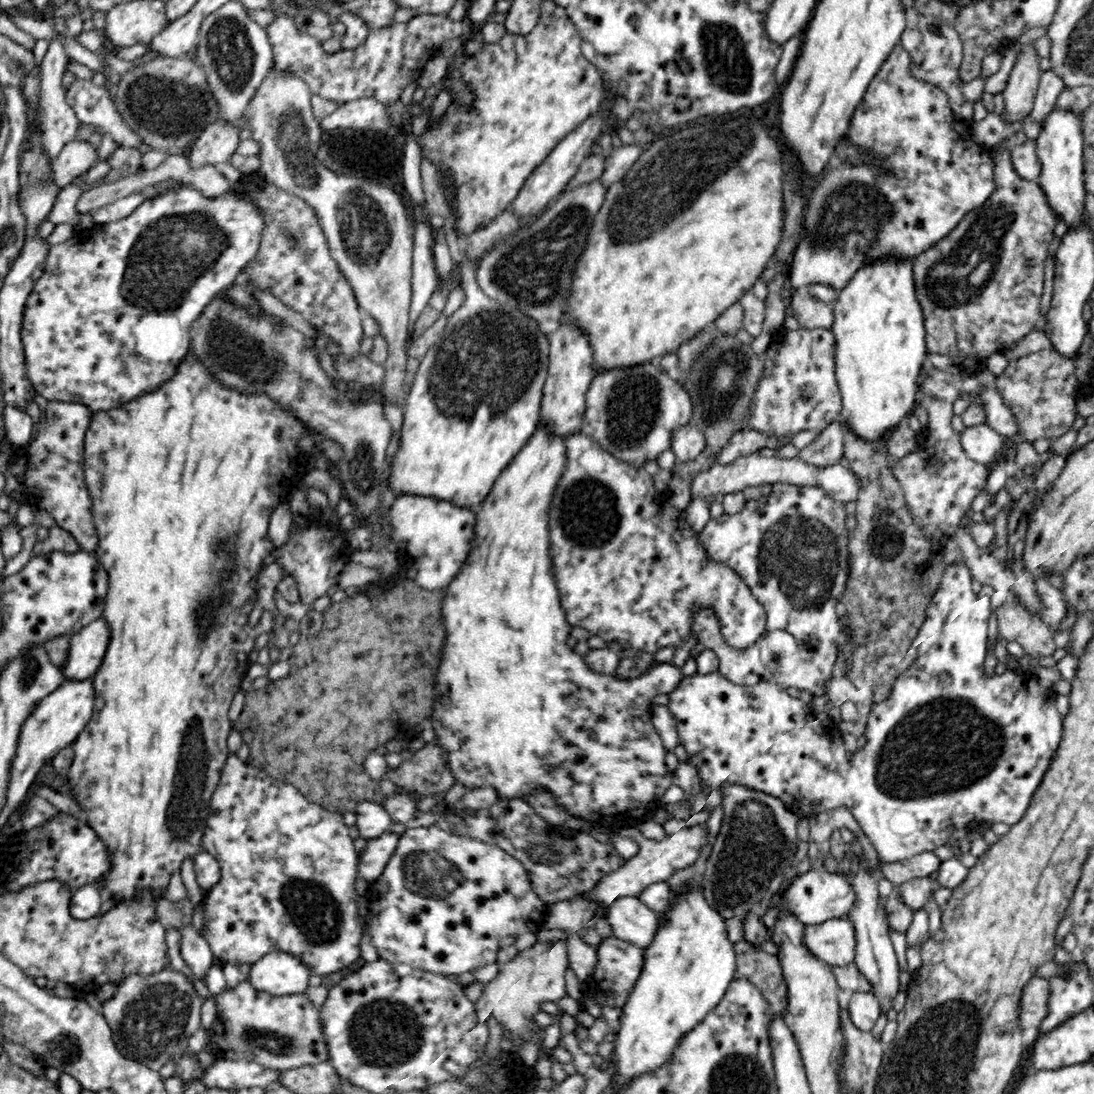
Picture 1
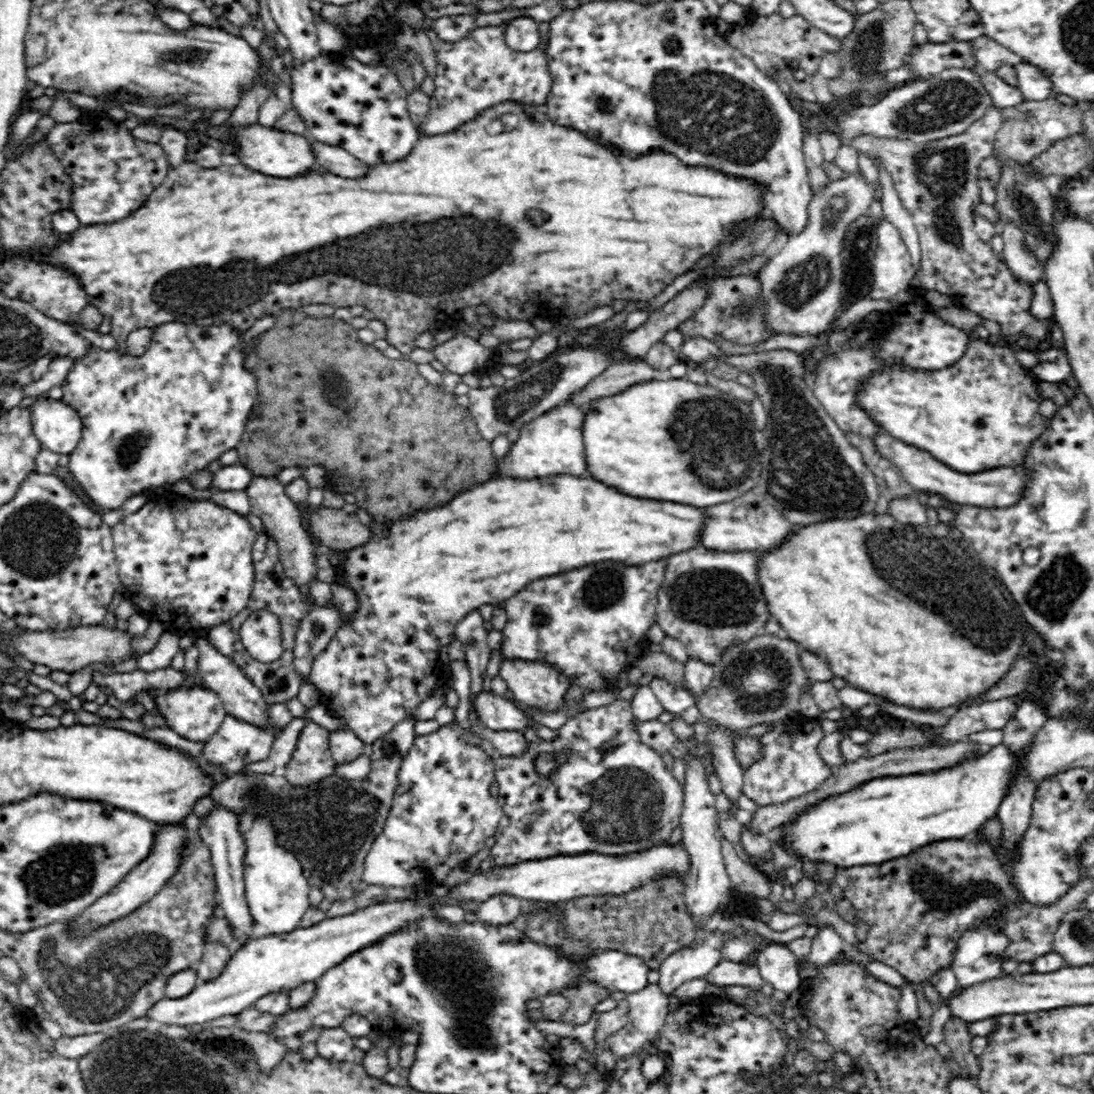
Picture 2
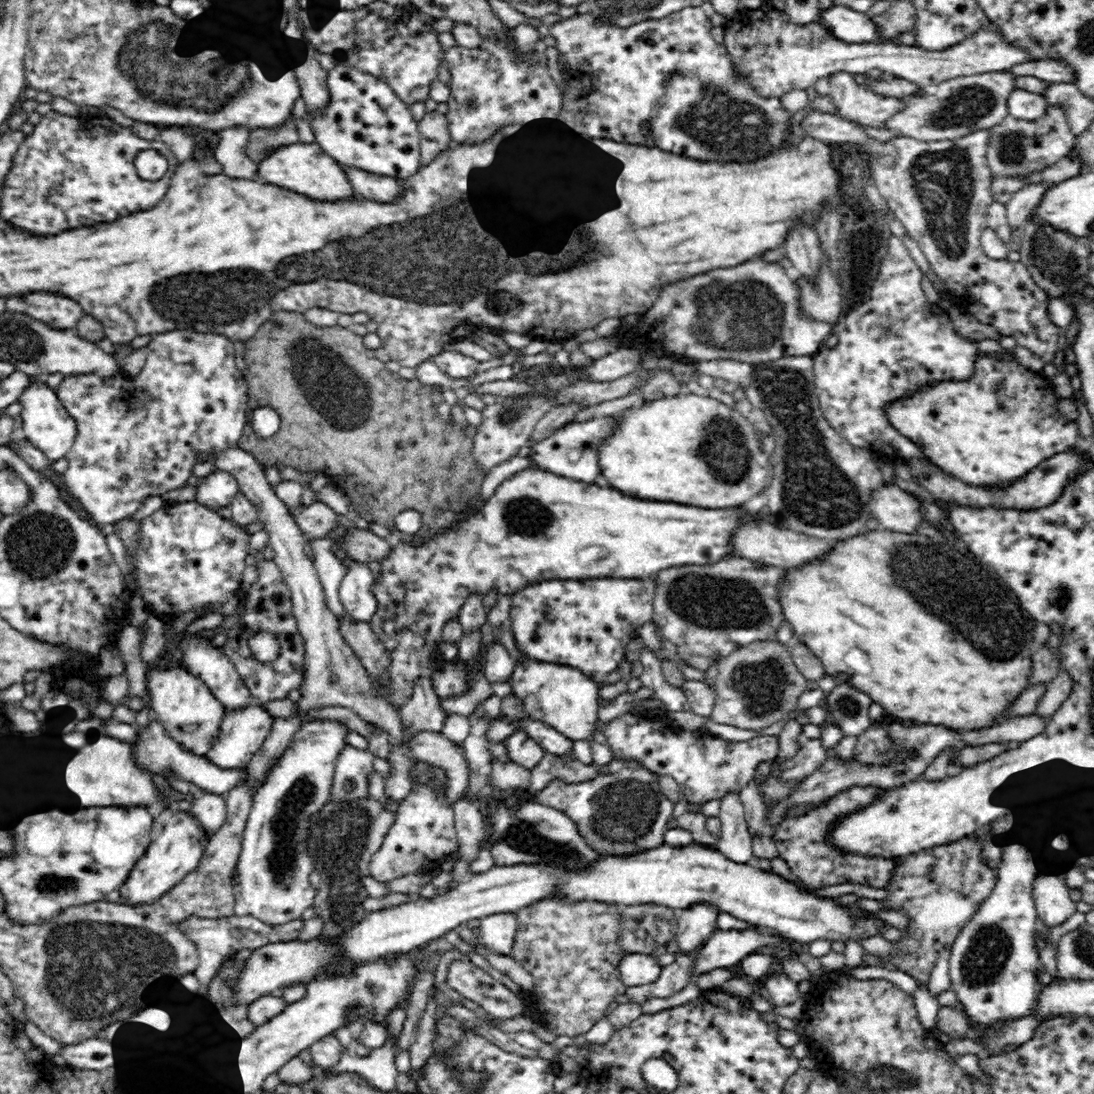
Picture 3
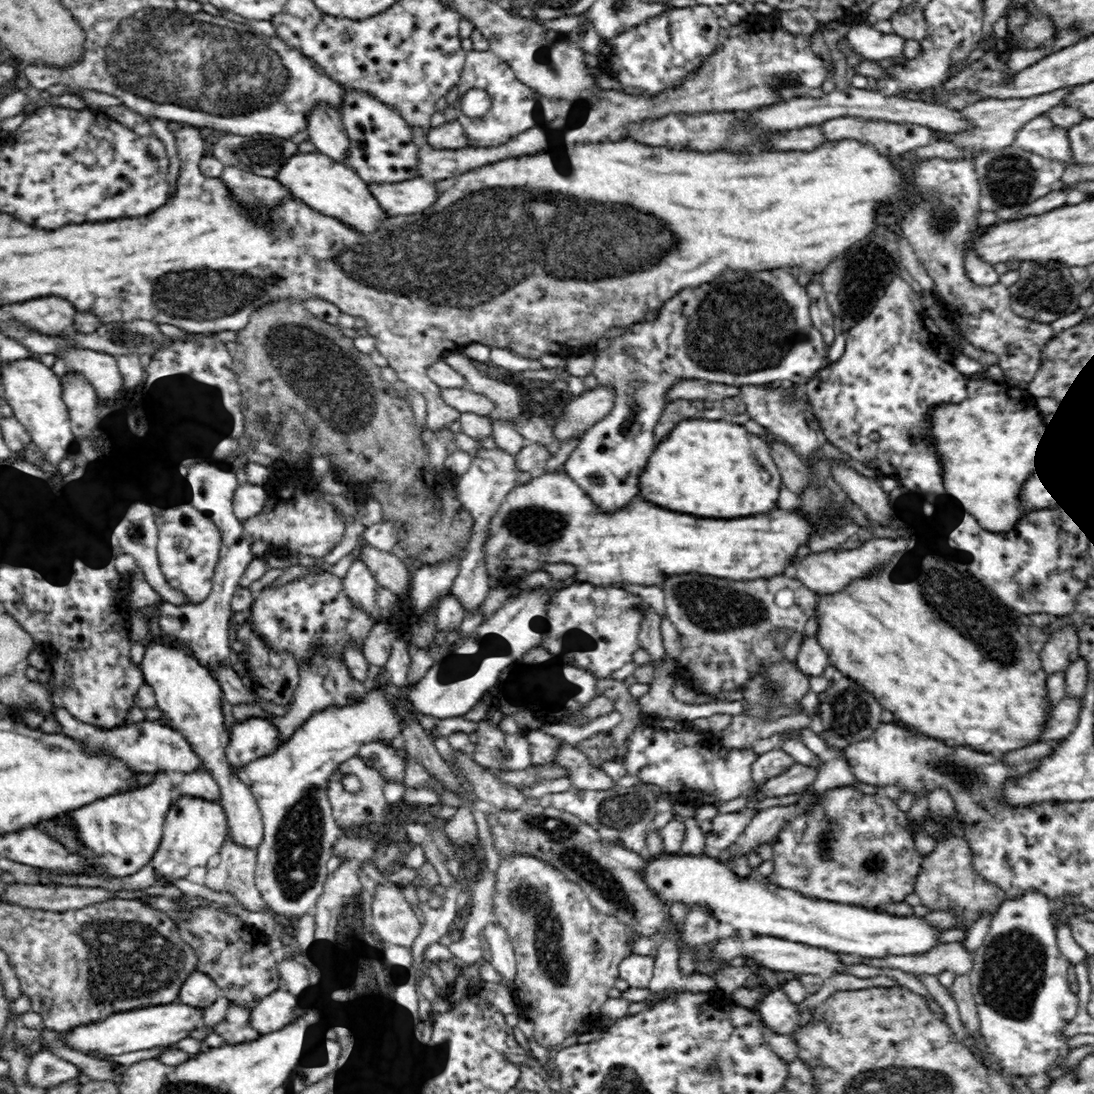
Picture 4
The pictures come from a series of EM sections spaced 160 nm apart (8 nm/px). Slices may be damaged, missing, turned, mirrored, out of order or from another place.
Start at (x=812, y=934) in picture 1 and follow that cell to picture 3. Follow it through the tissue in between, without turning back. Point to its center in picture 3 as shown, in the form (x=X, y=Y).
(x=211, y=810)

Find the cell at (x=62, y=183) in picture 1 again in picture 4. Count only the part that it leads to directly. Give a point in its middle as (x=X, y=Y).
(x=864, y=39)

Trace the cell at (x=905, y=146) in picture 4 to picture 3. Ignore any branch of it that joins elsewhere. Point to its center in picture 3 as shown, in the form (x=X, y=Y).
(x=853, y=102)

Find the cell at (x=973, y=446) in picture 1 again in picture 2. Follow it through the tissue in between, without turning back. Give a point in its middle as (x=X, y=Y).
(x=778, y=967)

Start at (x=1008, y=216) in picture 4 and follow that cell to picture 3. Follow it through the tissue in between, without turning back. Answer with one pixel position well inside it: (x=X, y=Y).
(x=1016, y=148)

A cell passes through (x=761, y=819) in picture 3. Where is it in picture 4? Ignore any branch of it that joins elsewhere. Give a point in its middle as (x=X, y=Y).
(x=768, y=766)

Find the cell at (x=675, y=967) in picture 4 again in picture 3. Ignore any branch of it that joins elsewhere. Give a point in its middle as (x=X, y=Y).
(x=697, y=925)

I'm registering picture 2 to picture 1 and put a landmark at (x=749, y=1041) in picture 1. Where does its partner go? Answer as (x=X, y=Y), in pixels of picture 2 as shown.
(x=115, y=861)

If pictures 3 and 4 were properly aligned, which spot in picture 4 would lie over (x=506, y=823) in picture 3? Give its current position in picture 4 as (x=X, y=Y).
(x=503, y=821)

